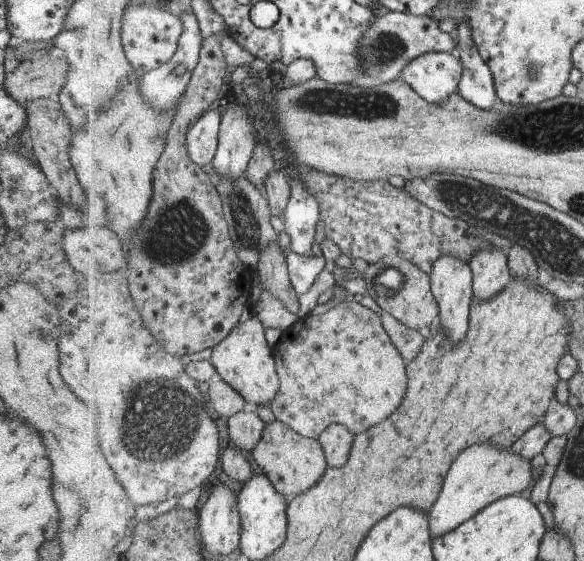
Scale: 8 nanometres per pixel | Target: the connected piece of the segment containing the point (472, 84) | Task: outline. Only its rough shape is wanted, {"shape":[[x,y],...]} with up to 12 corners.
{"shape":[[466,17],[453,53],[462,63],[459,92],[477,107],[499,98],[493,72]]}

